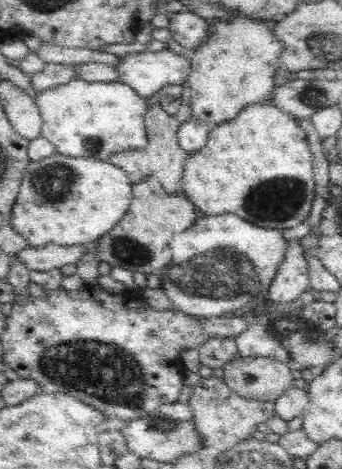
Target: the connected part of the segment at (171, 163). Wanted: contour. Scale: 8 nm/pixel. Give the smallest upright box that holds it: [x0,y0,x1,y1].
[109,104,188,194]

